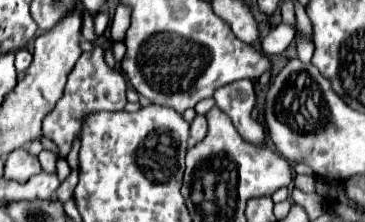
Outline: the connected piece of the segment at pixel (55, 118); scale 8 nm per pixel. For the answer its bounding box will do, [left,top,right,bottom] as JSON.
[42,45,128,155]

